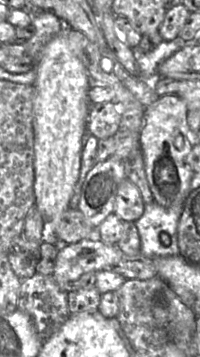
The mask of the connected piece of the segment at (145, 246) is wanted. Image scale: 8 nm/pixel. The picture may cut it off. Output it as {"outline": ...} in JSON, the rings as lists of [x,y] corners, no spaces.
{"outline":[[[157,202],[145,204],[142,216],[134,223],[138,229],[141,241],[141,253],[149,258],[160,256],[179,255],[180,250],[177,239],[177,229],[184,205],[172,205],[163,207]]]}

